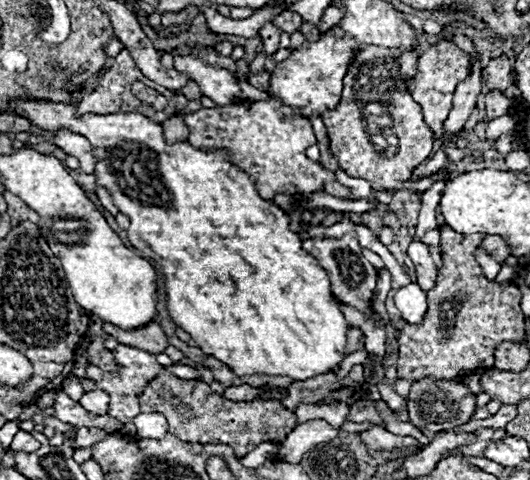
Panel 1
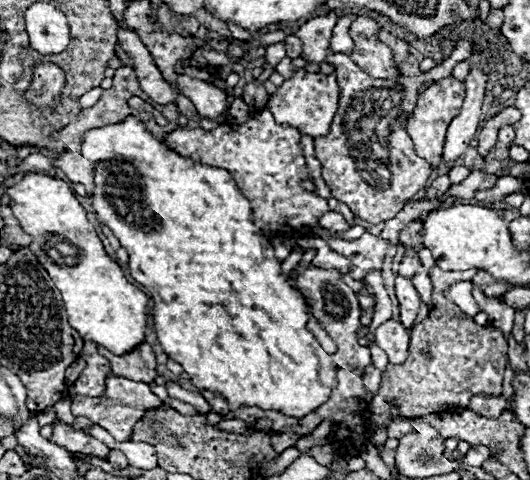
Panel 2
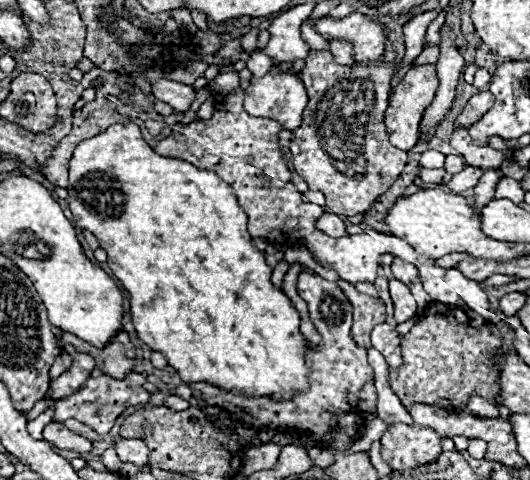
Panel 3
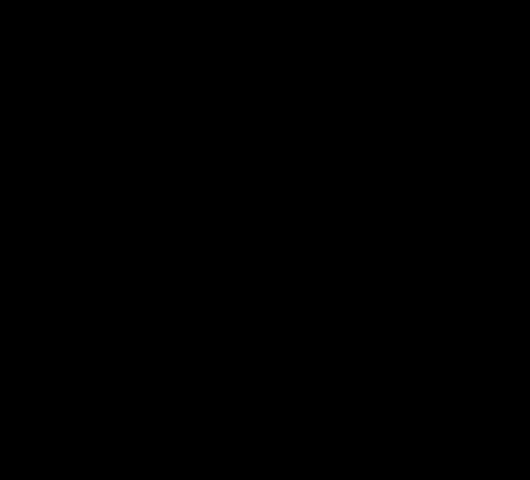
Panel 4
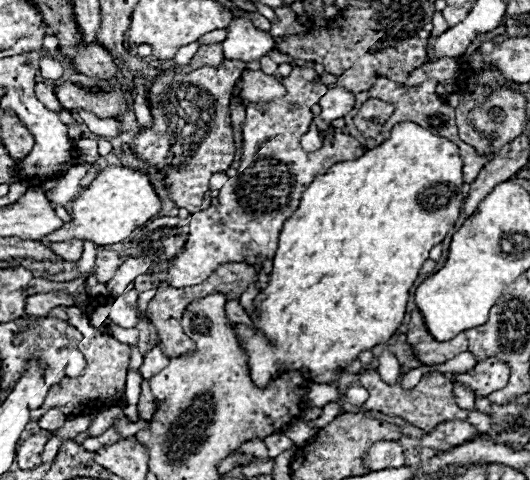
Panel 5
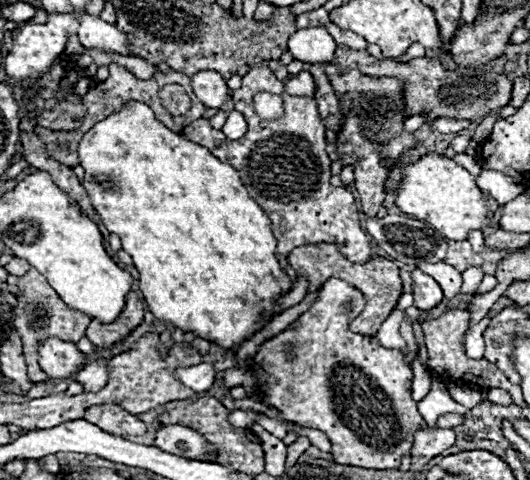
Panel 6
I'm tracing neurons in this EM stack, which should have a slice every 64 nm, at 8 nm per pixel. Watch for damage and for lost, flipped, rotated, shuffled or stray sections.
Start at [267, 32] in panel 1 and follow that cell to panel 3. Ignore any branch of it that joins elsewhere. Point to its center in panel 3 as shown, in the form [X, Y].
[249, 42]

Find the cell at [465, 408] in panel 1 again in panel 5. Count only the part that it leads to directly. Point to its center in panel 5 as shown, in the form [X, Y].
[125, 458]

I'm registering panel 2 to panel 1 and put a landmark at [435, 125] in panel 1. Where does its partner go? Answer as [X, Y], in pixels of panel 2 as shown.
[428, 161]

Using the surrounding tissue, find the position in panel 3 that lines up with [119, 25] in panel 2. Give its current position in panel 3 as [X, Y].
[87, 28]

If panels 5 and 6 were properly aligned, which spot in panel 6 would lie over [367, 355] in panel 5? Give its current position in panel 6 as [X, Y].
[184, 340]

